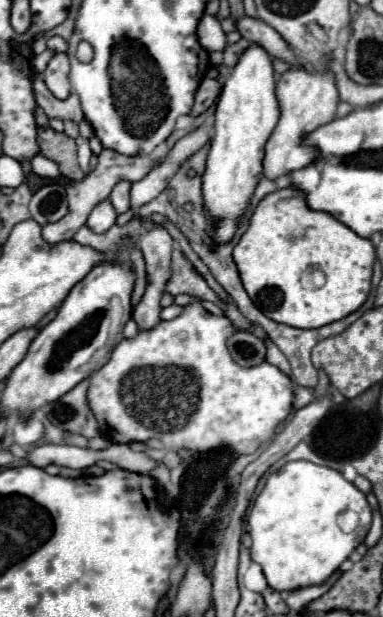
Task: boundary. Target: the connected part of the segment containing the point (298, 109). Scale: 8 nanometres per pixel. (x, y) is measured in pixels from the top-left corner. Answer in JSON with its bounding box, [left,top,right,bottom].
[263,66,339,178]

